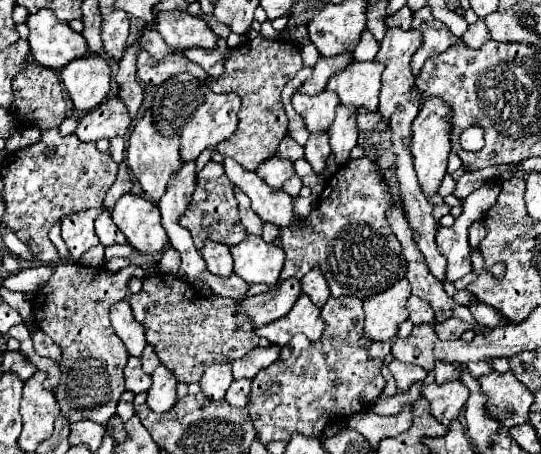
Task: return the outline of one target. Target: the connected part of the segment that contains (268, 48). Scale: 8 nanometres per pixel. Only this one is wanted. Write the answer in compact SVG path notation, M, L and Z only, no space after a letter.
M256 37L232 49L224 67L224 75L220 79L210 79L208 87L214 93L236 93L242 99L242 109L238 113L238 129L216 149L224 157L236 159L248 171L256 171L262 161L276 153L278 143L286 137L288 117L284 113L280 93L284 85L302 69L300 45L286 39Z

